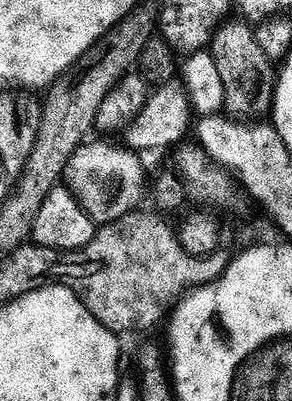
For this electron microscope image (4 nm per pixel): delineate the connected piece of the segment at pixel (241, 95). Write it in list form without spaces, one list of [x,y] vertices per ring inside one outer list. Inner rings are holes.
[[[224,21],[211,38],[209,51],[216,61],[218,75],[224,84],[226,109],[237,116],[263,116],[272,109],[275,98],[276,71],[273,62],[267,58],[257,42],[255,30],[247,27],[246,21]],[[272,68],[272,71],[271,71]],[[231,109],[231,110],[229,110]]]

